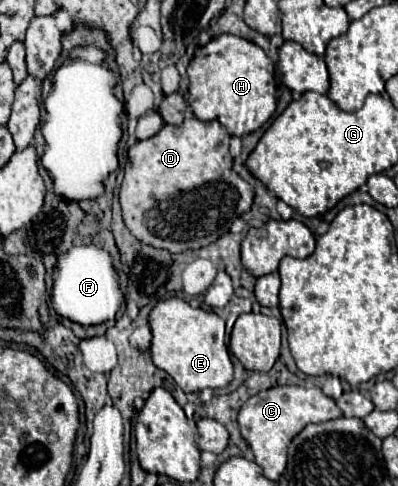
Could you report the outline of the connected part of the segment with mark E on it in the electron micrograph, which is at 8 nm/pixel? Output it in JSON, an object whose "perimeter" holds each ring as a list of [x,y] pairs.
{"perimeter":[[[171,297],[153,307],[149,313],[149,325],[153,333],[149,349],[153,363],[167,371],[185,393],[207,387],[219,389],[231,383],[233,365],[229,359],[228,345],[225,345],[225,321],[219,315],[201,307],[191,307],[185,299]]]}

